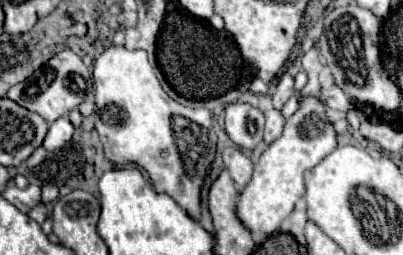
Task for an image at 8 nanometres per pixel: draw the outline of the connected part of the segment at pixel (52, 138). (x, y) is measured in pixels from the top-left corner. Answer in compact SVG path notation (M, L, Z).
M61 117L61 119L57 119L55 123L51 123L49 133L47 133L45 141L43 141L43 147L45 147L47 151L61 149L61 147L73 137L73 131L75 131L75 127L71 125L69 117Z

